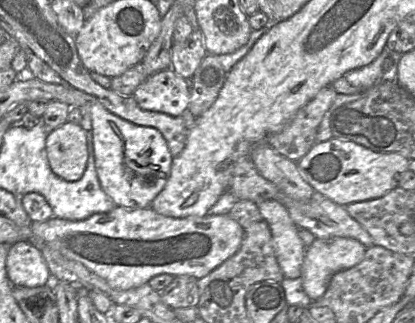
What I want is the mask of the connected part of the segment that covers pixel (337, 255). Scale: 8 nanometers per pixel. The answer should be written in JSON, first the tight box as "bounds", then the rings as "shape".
{"bounds":[301,237,367,301],"shape":[[[347,237],[317,239],[306,249],[301,270],[303,289],[312,301],[326,292],[334,274],[359,264],[367,248]]]}

